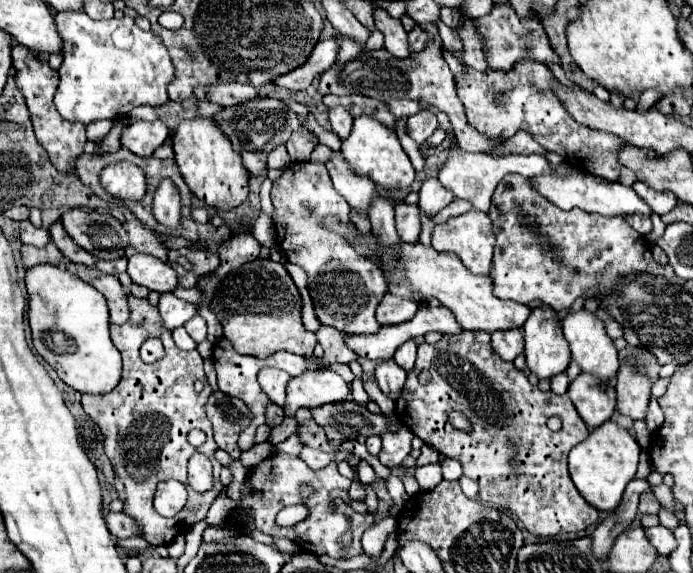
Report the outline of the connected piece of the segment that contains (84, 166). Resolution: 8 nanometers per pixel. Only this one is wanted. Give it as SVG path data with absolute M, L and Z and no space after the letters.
M81 154L77 158L77 166L75 166L77 176L81 178L81 182L85 186L89 186L99 198L105 200L105 190L99 184L99 174L101 174L101 158L95 154Z

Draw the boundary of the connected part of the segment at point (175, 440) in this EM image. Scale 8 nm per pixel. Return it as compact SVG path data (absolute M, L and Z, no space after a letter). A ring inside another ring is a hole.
M129 296L129 306L129 320L121 326L111 326L111 340L123 356L123 378L119 386L109 394L83 394L81 404L103 432L105 454L115 470L115 490L123 502L123 512L141 526L141 538L145 538L151 548L157 548L171 544L175 536L185 534L193 524L207 516L213 500L223 490L223 484L219 480L223 466L215 460L217 448L211 432L211 422L205 414L205 404L213 390L203 372L203 358L197 350L185 352L175 346L171 332L163 328L159 310L153 308L147 298ZM149 338L159 338L165 344L165 356L153 364L141 362L139 356L141 344ZM193 428L207 434L207 440L199 446L199 450L187 442L187 434ZM193 452L203 452L207 458L211 458L215 468L215 486L205 494L199 494L187 486L187 460ZM171 478L183 482L189 488L189 498L187 506L179 514L173 518L163 518L153 508L153 494L159 480Z

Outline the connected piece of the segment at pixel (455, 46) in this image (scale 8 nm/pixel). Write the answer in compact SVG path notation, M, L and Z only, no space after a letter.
M439 21L437 26L439 28L439 32L441 32L443 48L447 48L449 52L453 52L453 54L457 56L457 60L459 60L459 62L463 62L463 60L461 60L461 38L459 38L457 30L449 28L449 26L446 26L442 21Z

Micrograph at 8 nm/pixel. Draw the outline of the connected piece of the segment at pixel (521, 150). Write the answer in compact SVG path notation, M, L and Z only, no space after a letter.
M517 132L513 138L505 140L493 154L503 156L503 154L533 154L533 152L543 154L545 150L535 140L531 140L527 132Z

